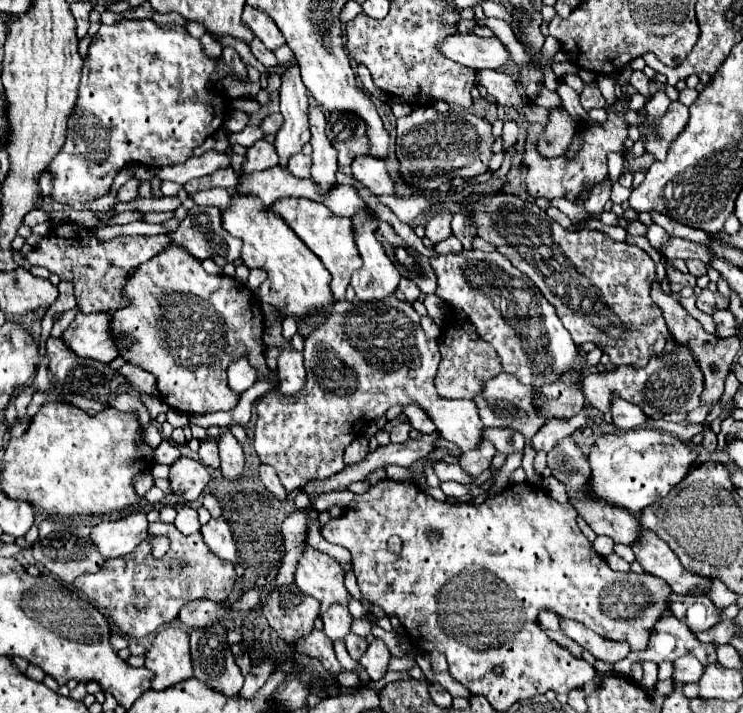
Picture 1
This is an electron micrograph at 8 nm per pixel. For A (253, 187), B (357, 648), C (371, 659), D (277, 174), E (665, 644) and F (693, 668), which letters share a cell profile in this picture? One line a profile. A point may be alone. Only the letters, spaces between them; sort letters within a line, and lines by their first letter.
A D
B
C
E
F

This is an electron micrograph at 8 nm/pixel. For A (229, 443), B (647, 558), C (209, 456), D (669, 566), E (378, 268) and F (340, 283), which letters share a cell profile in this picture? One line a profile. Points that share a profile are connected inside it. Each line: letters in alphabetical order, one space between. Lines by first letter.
A
B D
C
E
F

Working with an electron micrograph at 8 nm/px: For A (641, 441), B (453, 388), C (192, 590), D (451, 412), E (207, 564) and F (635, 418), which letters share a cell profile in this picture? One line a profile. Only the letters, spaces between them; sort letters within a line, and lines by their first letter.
A
B
C E
D
F

